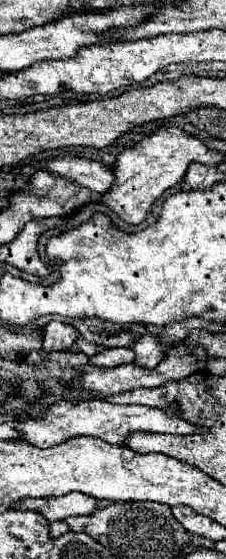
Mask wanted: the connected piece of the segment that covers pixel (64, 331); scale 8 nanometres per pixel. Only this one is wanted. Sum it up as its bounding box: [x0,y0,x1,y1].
[25,322,76,364]

